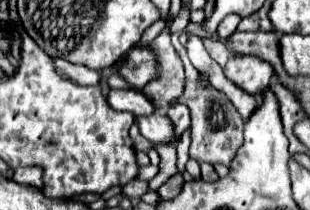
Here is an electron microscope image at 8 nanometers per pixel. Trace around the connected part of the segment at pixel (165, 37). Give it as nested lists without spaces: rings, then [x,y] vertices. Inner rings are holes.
[[[164,29],[154,39],[152,47],[156,49],[160,61],[160,77],[156,81],[150,81],[150,85],[144,87],[142,93],[152,101],[154,109],[158,111],[168,109],[184,93],[184,65],[180,63],[180,57],[170,43],[168,29]]]

